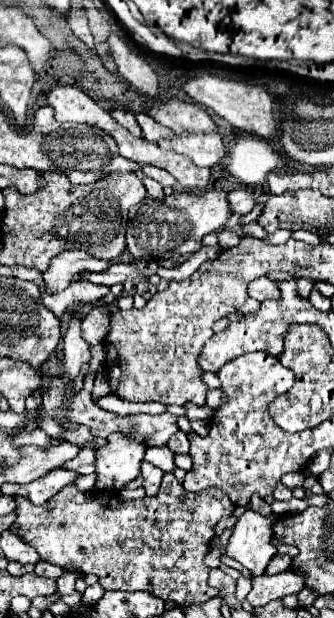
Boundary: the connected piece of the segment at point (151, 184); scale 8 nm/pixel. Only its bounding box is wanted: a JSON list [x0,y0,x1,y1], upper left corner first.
[142,176,164,200]

